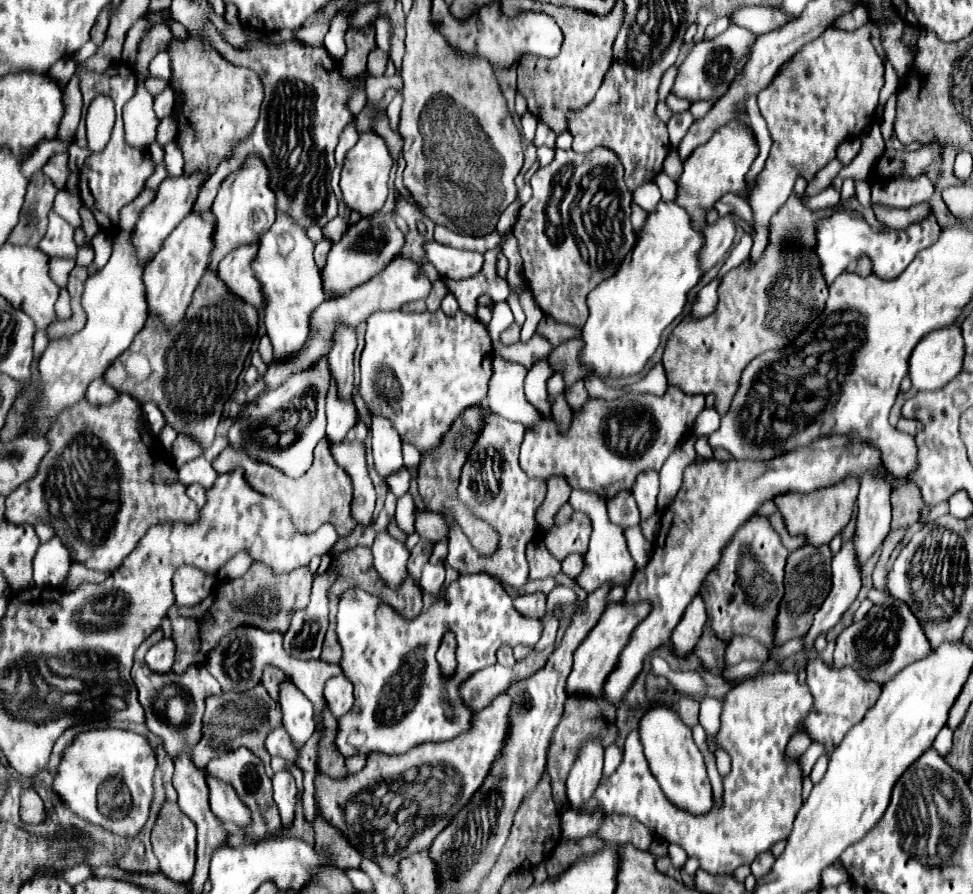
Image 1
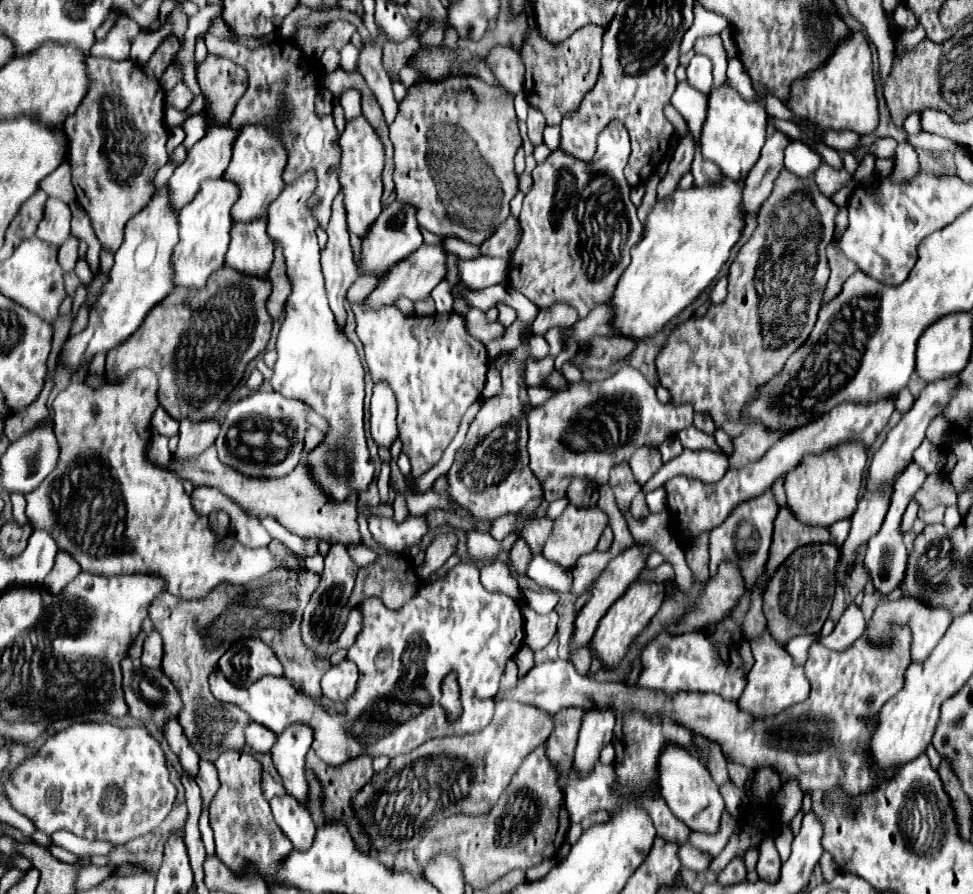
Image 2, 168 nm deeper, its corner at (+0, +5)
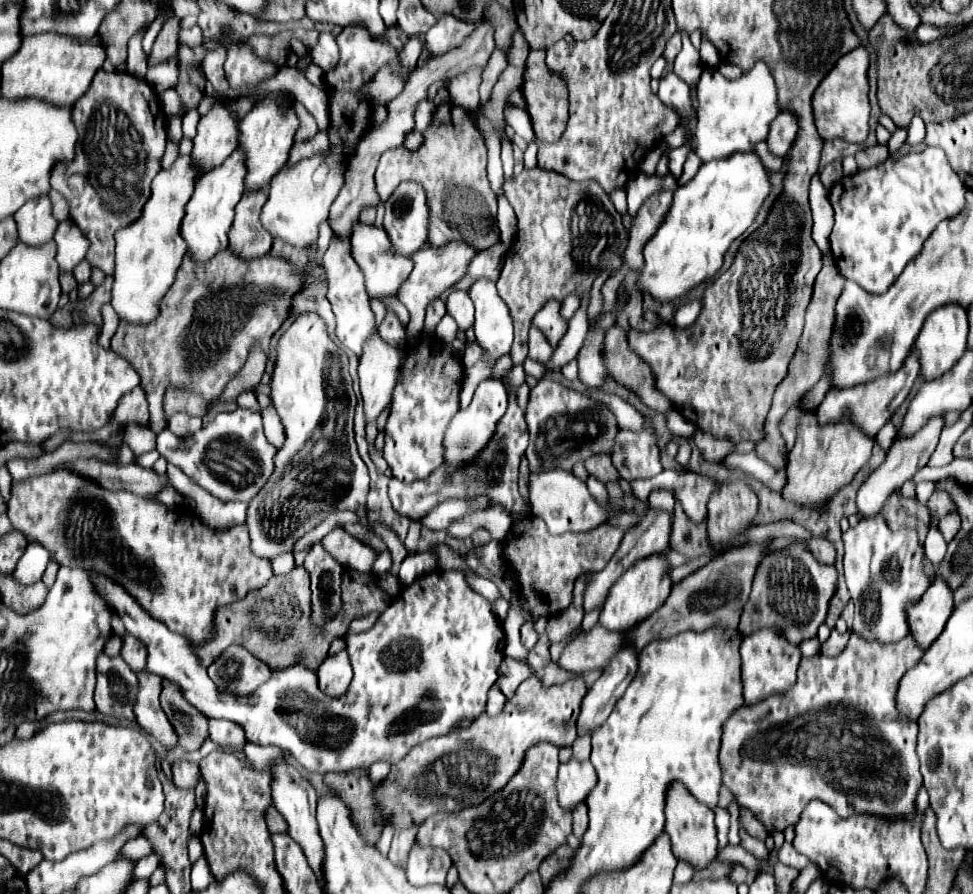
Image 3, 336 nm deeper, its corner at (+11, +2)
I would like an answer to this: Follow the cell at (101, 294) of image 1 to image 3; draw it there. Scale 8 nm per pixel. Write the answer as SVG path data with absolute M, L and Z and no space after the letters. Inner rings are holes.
M179 156L171 168L161 170L155 176L151 198L147 200L141 218L115 234L117 256L111 306L115 308L119 318L125 318L133 324L147 324L159 314L159 300L173 284L187 252L187 242L181 238L181 220L199 176L201 168L193 162L193 158Z

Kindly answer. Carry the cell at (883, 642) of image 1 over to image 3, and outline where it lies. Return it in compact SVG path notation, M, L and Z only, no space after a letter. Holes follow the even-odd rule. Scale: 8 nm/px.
M935 578L921 602L909 608L909 628L915 642L929 648L933 640L943 632L953 612L953 592L943 578Z

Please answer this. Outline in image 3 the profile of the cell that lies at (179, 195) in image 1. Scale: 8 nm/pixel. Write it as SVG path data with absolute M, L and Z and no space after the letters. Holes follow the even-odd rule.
M215 104L215 108L201 116L191 156L205 172L219 166L237 148L239 124L241 118L223 104Z

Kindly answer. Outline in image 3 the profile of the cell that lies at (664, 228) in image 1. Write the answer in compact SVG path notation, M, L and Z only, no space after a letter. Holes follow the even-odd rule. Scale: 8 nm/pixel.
M755 152L749 154L733 154L725 160L711 160L705 162L697 176L687 184L675 190L675 198L671 210L655 236L645 246L645 266L639 270L639 290L651 294L655 300L675 300L689 292L693 286L701 284L705 278L711 278L723 264L723 256L733 244L737 236L741 236L757 218L761 204L771 192L769 172L761 164Z

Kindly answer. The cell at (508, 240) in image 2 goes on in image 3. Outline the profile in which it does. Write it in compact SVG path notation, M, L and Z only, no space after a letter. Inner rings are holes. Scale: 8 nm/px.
M499 196L497 220L499 220L499 230L501 230L501 242L505 246L509 246L517 234L517 216L505 196Z

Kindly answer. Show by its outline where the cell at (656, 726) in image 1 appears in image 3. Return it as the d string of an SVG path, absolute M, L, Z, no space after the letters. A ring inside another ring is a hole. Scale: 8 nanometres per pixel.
M673 784L667 792L665 816L667 816L665 832L671 836L675 858L691 864L695 870L705 870L717 858L717 836L715 836L713 810L697 802L681 784Z

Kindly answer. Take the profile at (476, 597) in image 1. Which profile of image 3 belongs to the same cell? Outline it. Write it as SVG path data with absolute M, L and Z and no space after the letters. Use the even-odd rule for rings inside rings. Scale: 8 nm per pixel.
M91 572L91 582L105 598L107 606L123 620L127 632L137 636L139 640L145 642L149 660L147 660L147 670L153 674L159 674L173 684L181 686L185 700L193 704L201 714L209 718L225 718L235 724L239 724L245 730L245 738L249 742L255 742L259 746L277 746L283 752L289 752L307 772L349 772L355 768L369 768L375 762L399 762L405 758L411 746L415 746L421 740L435 738L449 734L451 728L463 718L477 718L479 714L485 712L485 702L487 702L487 692L489 688L497 682L499 678L499 664L503 660L503 646L505 646L505 634L491 614L491 604L489 600L481 598L475 594L461 572L459 580L451 578L451 572L435 572L435 574L425 574L421 580L417 578L413 584L405 586L399 596L387 606L385 612L381 612L377 624L369 632L353 634L349 632L345 636L347 652L351 656L351 664L355 670L353 682L349 686L349 692L339 700L341 710L333 714L333 718L321 718L317 724L317 716L313 724L307 724L305 720L295 720L289 718L289 712L279 706L279 700L275 700L273 706L267 708L255 706L257 694L251 696L233 696L233 694L221 694L215 690L213 680L207 674L207 668L201 664L197 658L195 650L191 648L187 638L181 638L181 634L169 632L167 626L163 626L159 620L151 618L139 602L127 594L127 590L113 582L113 578L95 574ZM405 722L415 722L415 728L405 730Z

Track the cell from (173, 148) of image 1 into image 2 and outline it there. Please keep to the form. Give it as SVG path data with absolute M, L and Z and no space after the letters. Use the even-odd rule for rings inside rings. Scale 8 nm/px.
M192 115L192 117L188 117L188 119L182 123L182 127L184 127L184 131L186 131L186 139L184 139L182 145L186 147L186 151L190 151L190 147L192 147L194 143L198 143L198 141L206 135L204 123L206 123L206 117L204 117L204 115Z

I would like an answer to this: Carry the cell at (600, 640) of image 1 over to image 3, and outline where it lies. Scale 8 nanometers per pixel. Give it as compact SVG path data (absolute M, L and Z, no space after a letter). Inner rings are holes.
M651 554L649 558L643 558L641 562L635 562L609 590L599 622L603 628L611 632L623 632L631 626L639 624L639 620L645 620L649 614L653 614L669 596L671 592L671 566L667 560L667 554Z

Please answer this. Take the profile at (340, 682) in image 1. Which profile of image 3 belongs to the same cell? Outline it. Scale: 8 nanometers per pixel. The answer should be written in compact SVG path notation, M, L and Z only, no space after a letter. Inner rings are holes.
M341 650L337 654L329 654L317 668L317 676L319 676L319 688L323 694L331 698L343 696L353 678L353 670L351 670L347 652Z

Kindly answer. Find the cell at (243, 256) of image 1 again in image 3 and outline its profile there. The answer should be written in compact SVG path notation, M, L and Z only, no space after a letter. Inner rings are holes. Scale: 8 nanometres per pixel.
M255 190L245 192L235 208L235 220L229 232L229 248L247 260L269 254L273 236L261 226L261 206L265 204L267 192Z

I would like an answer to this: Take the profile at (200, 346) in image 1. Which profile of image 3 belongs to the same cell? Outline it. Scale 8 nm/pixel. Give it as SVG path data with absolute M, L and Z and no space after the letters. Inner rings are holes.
M223 250L201 266L193 264L191 258L185 258L173 286L169 288L165 298L161 298L159 316L151 324L133 326L131 322L119 320L119 326L111 338L111 350L121 354L137 370L141 388L145 390L149 402L149 426L153 432L161 432L165 428L163 392L167 386L185 386L201 394L205 400L215 400L225 390L225 384L233 380L235 374L243 368L251 348L257 342L269 356L269 340L291 312L287 310L287 294L295 296L301 290L303 274L303 270L291 266L285 258L271 254L255 260L245 260L241 256L237 258L231 250Z

